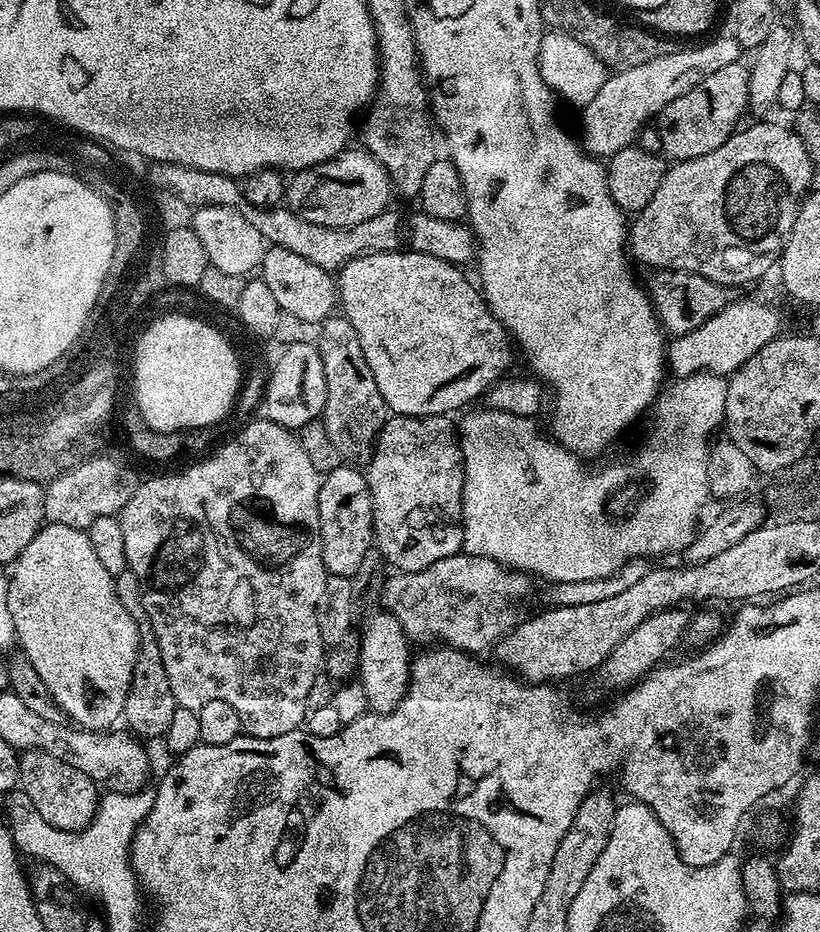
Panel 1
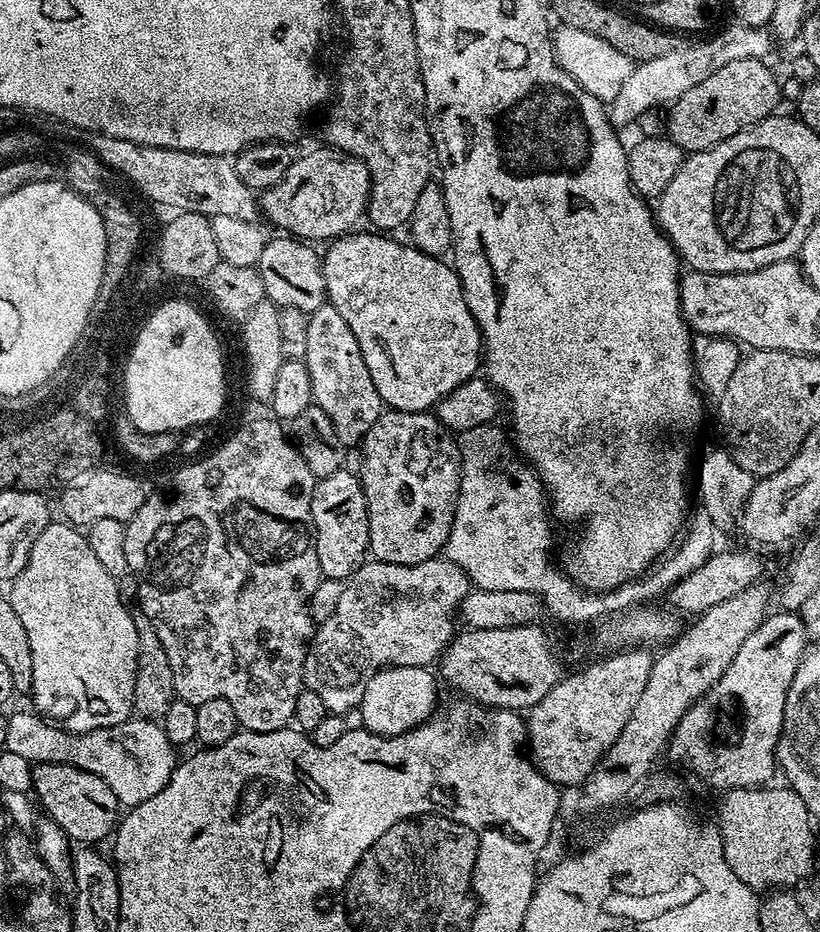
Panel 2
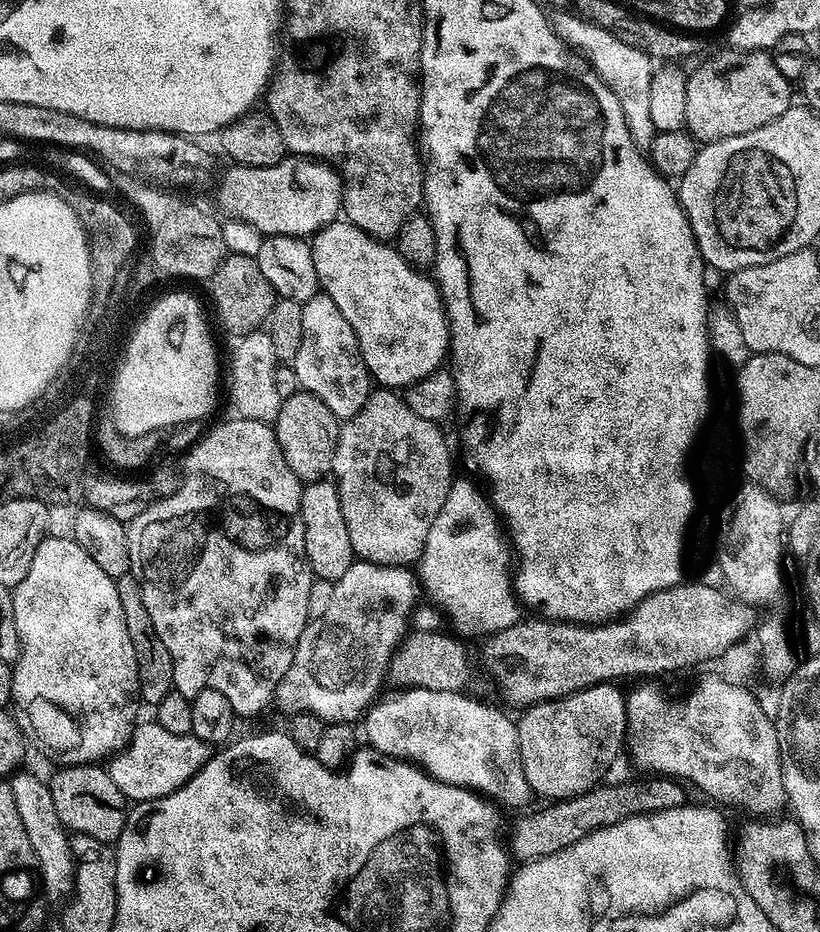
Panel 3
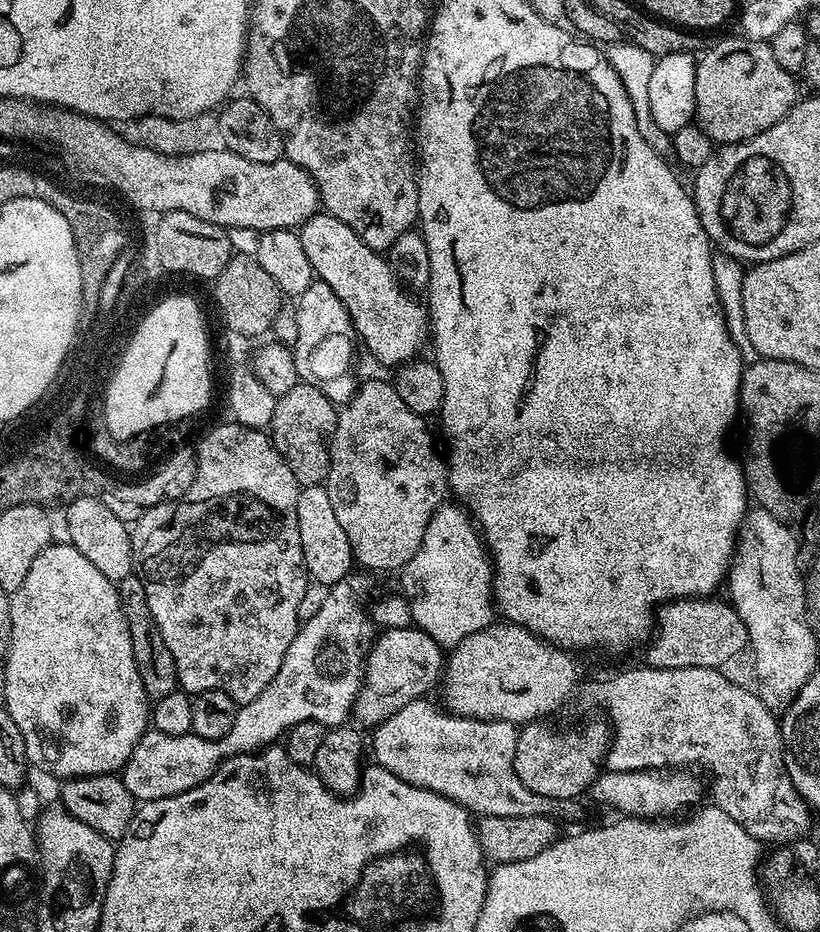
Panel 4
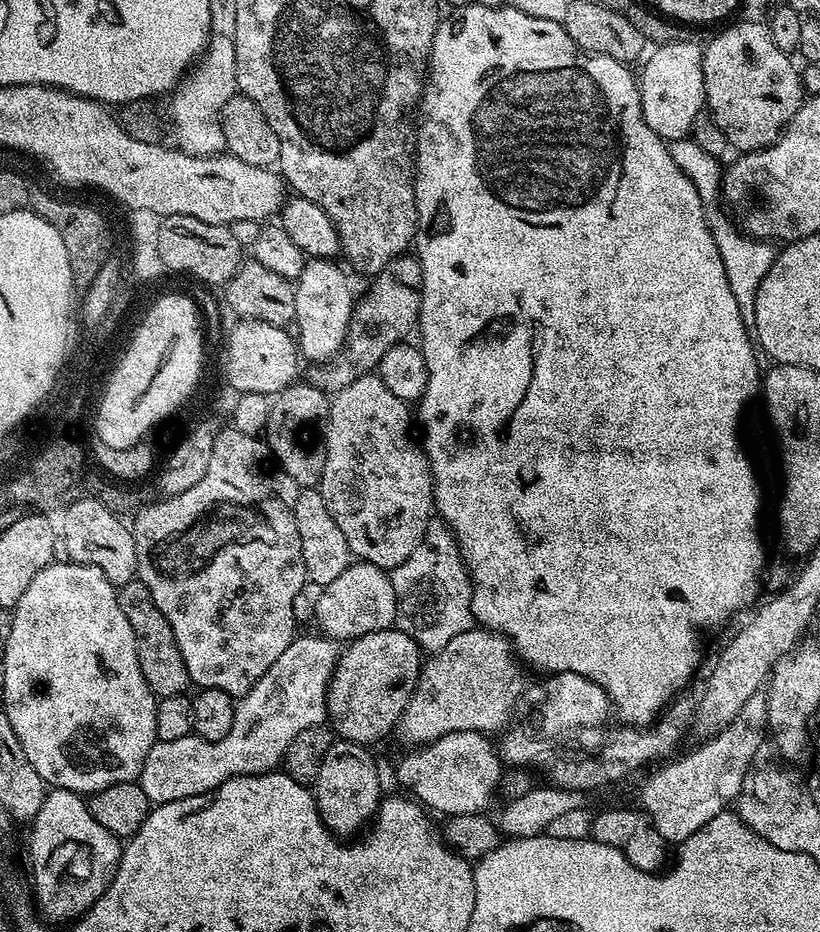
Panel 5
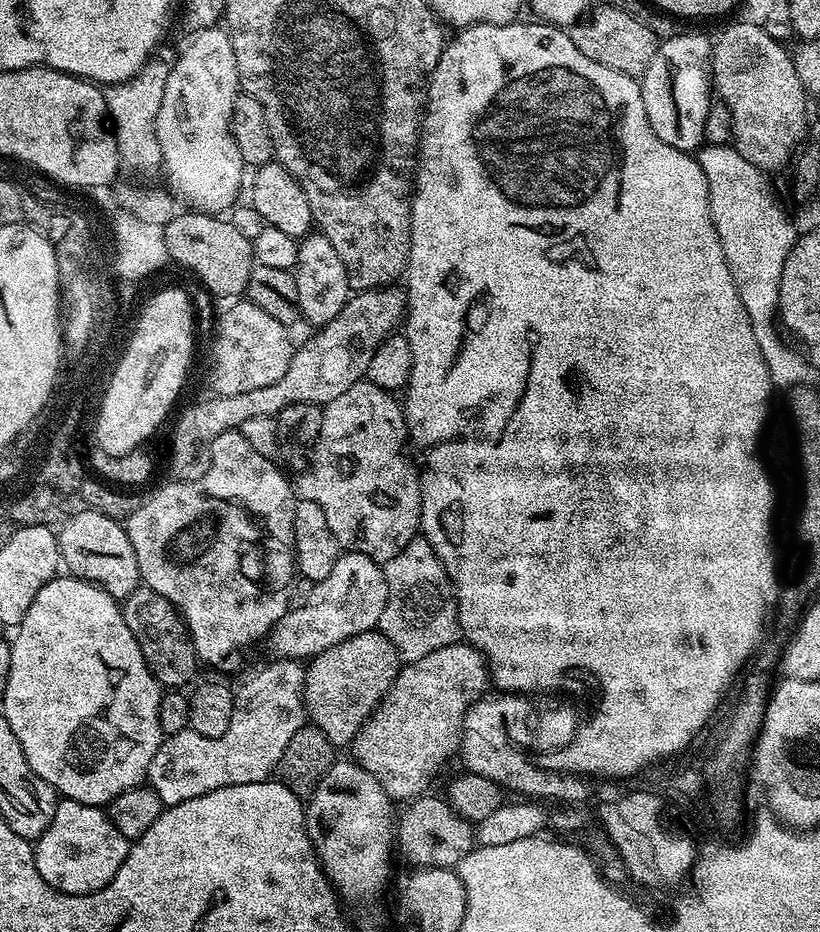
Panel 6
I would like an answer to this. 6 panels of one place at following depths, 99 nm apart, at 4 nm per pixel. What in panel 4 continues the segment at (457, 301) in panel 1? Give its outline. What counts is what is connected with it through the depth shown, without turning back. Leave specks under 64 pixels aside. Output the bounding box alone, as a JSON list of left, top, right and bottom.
[299,210,429,366]

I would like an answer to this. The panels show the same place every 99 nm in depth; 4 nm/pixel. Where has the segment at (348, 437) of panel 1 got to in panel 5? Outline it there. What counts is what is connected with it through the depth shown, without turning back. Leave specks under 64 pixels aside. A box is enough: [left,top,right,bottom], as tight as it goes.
[294,258,354,364]

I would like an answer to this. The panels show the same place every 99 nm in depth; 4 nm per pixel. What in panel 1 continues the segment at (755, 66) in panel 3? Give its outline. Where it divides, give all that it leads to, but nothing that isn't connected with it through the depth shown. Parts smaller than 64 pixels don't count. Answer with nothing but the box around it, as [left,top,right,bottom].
[658,62,749,162]

